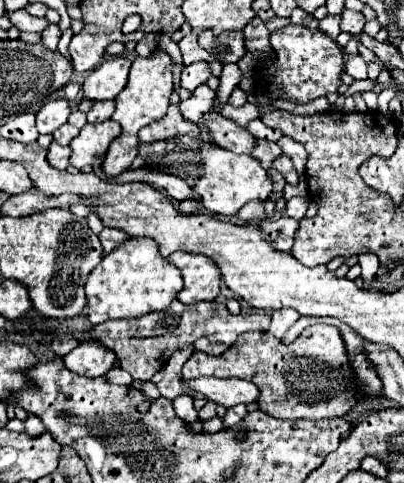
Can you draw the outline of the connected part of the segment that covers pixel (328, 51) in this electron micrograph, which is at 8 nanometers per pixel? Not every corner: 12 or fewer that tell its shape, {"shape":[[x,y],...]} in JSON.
{"shape":[[323,30],[269,36],[253,70],[269,100],[313,102],[341,86],[343,56]]}

